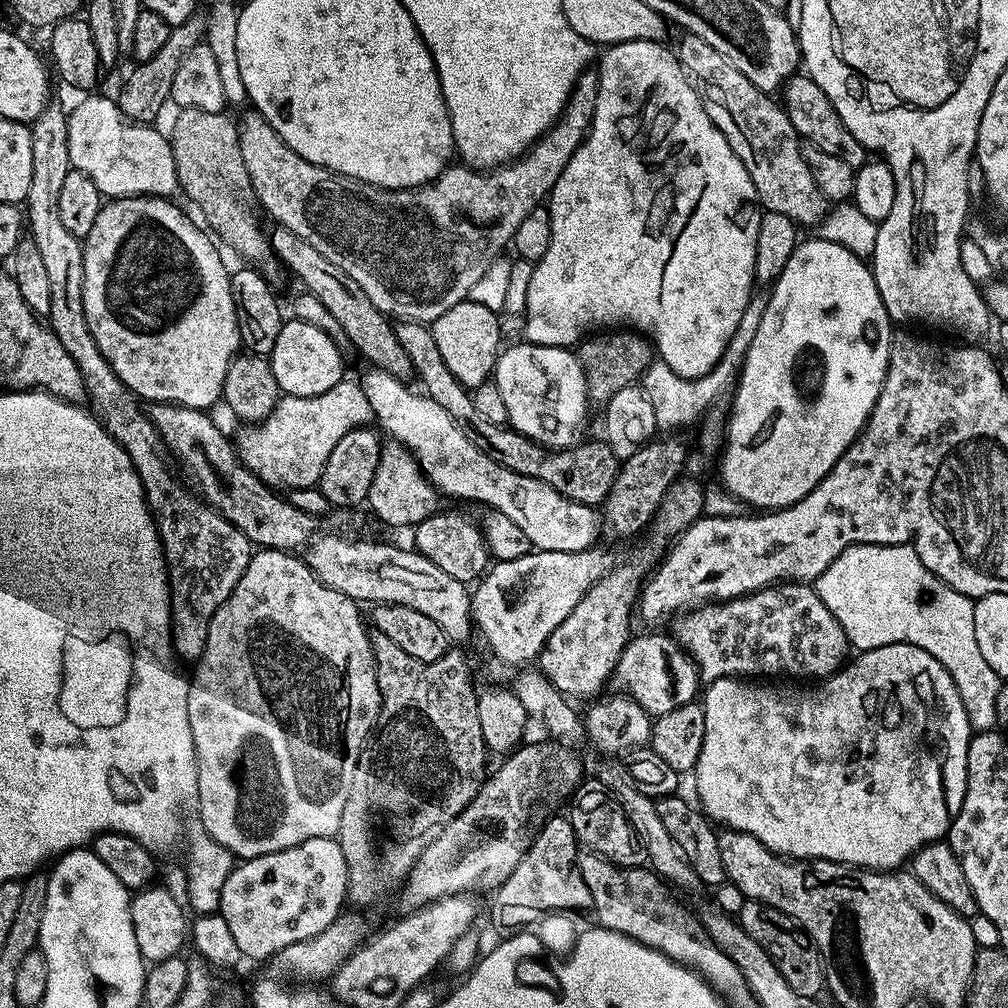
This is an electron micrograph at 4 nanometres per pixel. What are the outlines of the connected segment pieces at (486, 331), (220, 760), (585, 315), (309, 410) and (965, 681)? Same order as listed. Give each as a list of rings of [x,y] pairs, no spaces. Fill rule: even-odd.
[[[469,298],[446,310],[430,325],[447,369],[469,390],[487,383],[495,371],[496,360],[502,350],[500,319],[499,313]]]
[[[260,548],[253,551],[250,562],[238,578],[234,590],[214,614],[210,630],[206,634],[206,646],[195,665],[196,677],[188,685],[188,713],[190,734],[194,734],[196,769],[198,770],[198,794],[195,803],[200,804],[199,827],[218,842],[233,857],[241,861],[258,858],[262,854],[274,854],[290,846],[298,846],[310,838],[335,837],[340,831],[342,806],[346,806],[346,794],[350,790],[350,778],[354,778],[354,766],[376,719],[380,713],[380,691],[376,677],[376,659],[372,653],[372,637],[366,620],[360,617],[357,601],[346,594],[326,586],[320,581],[299,555],[279,548]]]
[[[626,41],[609,44],[603,49],[604,57],[598,65],[598,106],[594,106],[592,127],[570,162],[566,162],[566,170],[562,170],[546,201],[552,223],[550,250],[535,261],[533,268],[536,269],[528,276],[528,289],[524,292],[524,308],[528,313],[524,316],[523,339],[538,346],[571,349],[589,334],[601,330],[635,330],[650,338],[659,359],[670,366],[674,374],[696,380],[720,363],[734,330],[738,330],[738,322],[742,322],[742,314],[746,314],[756,284],[754,254],[762,209],[756,198],[754,182],[750,174],[746,174],[746,166],[742,166],[738,154],[730,150],[730,142],[726,142],[722,130],[710,122],[710,114],[706,114],[675,51],[664,47],[658,41]]]
[[[345,378],[326,394],[281,395],[276,409],[259,424],[245,427],[234,443],[241,462],[273,489],[310,488],[319,485],[322,466],[330,458],[330,450],[338,446],[338,438],[355,428],[371,425],[373,420],[363,388],[355,379]]]
[[[911,544],[850,546],[842,550],[842,554],[838,554],[838,558],[830,562],[830,566],[826,566],[826,570],[814,582],[814,587],[818,598],[822,600],[822,606],[826,606],[826,610],[830,610],[834,618],[838,618],[849,645],[857,653],[891,644],[913,644],[926,650],[926,654],[933,656],[950,674],[958,690],[958,698],[962,698],[962,706],[966,710],[968,725],[973,733],[990,732],[997,727],[996,706],[1002,679],[986,664],[986,659],[982,658],[982,653],[978,650],[974,634],[973,597],[963,596],[961,592],[938,579],[933,572],[926,570],[922,558],[918,558]]]

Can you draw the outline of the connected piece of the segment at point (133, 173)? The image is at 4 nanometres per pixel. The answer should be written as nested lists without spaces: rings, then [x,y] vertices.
[[[88,96],[73,106],[68,118],[68,149],[70,162],[75,171],[86,174],[94,186],[98,186],[101,197],[162,196],[172,198],[180,192],[176,163],[169,137],[164,136],[152,124],[137,124],[120,113],[119,103],[108,96]]]

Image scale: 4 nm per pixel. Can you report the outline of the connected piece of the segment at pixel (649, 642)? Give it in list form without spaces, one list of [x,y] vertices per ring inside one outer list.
[[[656,630],[649,636],[633,635],[625,646],[619,662],[616,663],[614,680],[621,684],[623,691],[655,718],[697,699],[702,681],[696,664],[688,653],[672,639],[671,635],[659,636]]]

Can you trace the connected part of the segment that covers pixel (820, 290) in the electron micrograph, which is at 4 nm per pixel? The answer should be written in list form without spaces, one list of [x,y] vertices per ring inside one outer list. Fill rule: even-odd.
[[[811,238],[811,240],[801,239],[796,245],[796,249],[790,254],[790,262],[782,270],[782,274],[771,285],[768,292],[770,306],[766,306],[766,314],[762,314],[762,323],[758,325],[758,334],[754,334],[754,342],[750,342],[750,350],[746,350],[744,365],[740,367],[738,379],[734,384],[734,391],[730,399],[730,415],[728,417],[728,434],[724,437],[724,447],[719,453],[720,459],[720,480],[725,492],[730,496],[735,496],[741,505],[749,504],[752,510],[779,510],[788,508],[796,504],[842,458],[842,454],[859,436],[864,429],[869,414],[874,410],[874,402],[878,402],[878,394],[884,385],[886,370],[888,369],[888,355],[892,349],[892,337],[894,335],[893,321],[888,318],[888,311],[878,294],[876,279],[872,277],[871,267],[863,259],[857,257],[850,250],[834,242]]]

